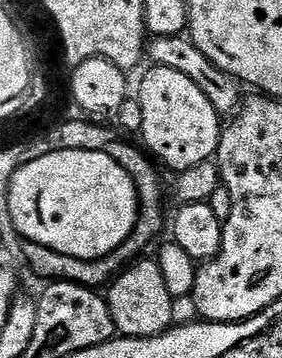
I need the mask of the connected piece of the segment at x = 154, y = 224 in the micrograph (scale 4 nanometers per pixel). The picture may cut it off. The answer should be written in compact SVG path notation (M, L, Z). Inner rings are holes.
M146 165L140 173L140 210L138 222L134 228L133 235L128 238L116 251L104 255L95 261L78 261L75 257L60 255L60 251L52 251L40 243L26 241L21 246L22 257L26 260L26 265L38 277L43 277L43 282L53 283L55 281L71 281L77 285L82 285L85 289L95 291L101 290L107 283L113 282L114 278L127 268L135 259L141 258L142 253L158 236L162 233L162 228L168 225L168 213L166 217L166 205L162 202L162 181L158 178L156 170ZM134 257L134 258L133 258ZM106 281L106 282L105 282Z

